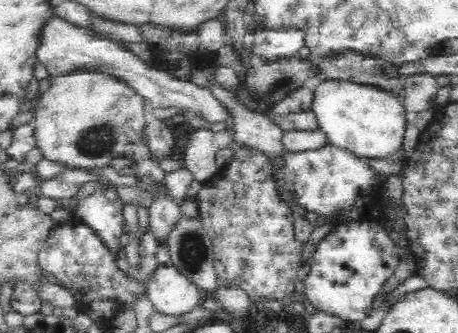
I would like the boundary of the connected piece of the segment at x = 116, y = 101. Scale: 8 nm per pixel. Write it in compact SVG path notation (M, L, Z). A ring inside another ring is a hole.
M76 71L49 77L51 86L37 101L33 136L46 161L70 169L91 170L110 165L112 159L140 161L147 157L142 133L143 98L113 77Z

